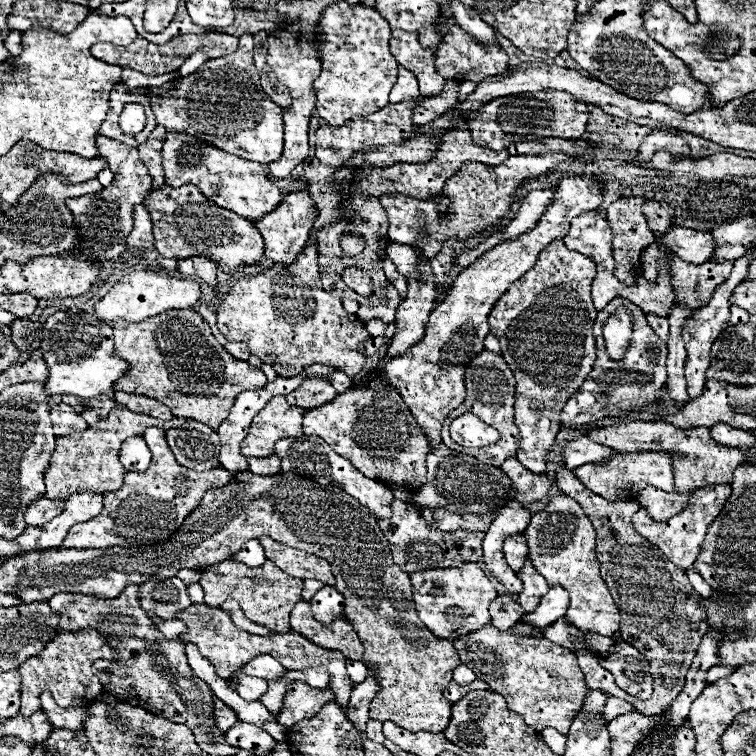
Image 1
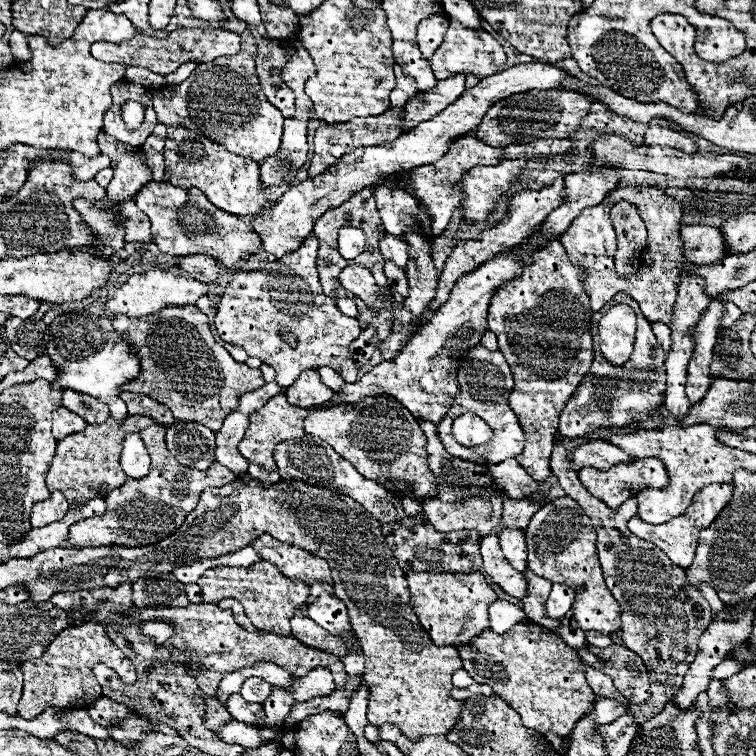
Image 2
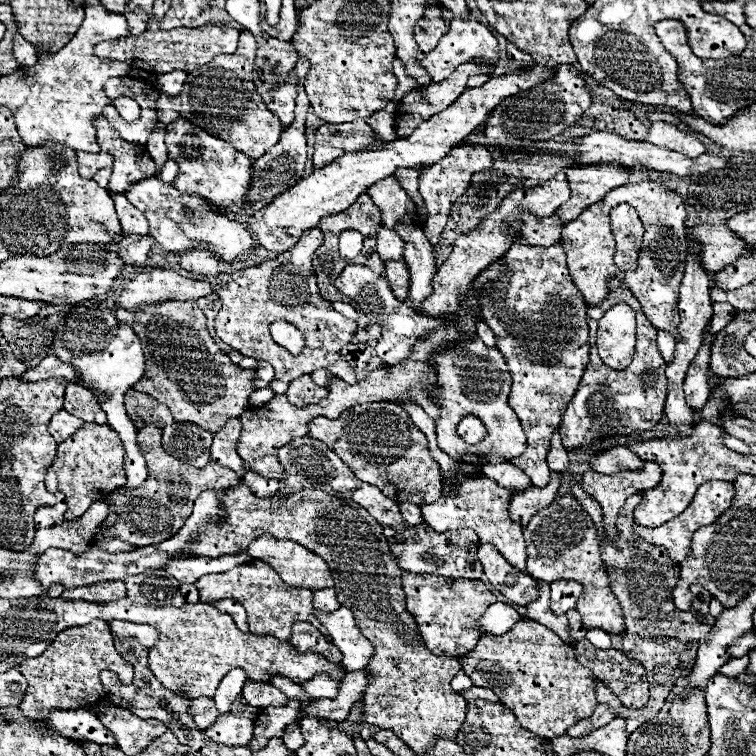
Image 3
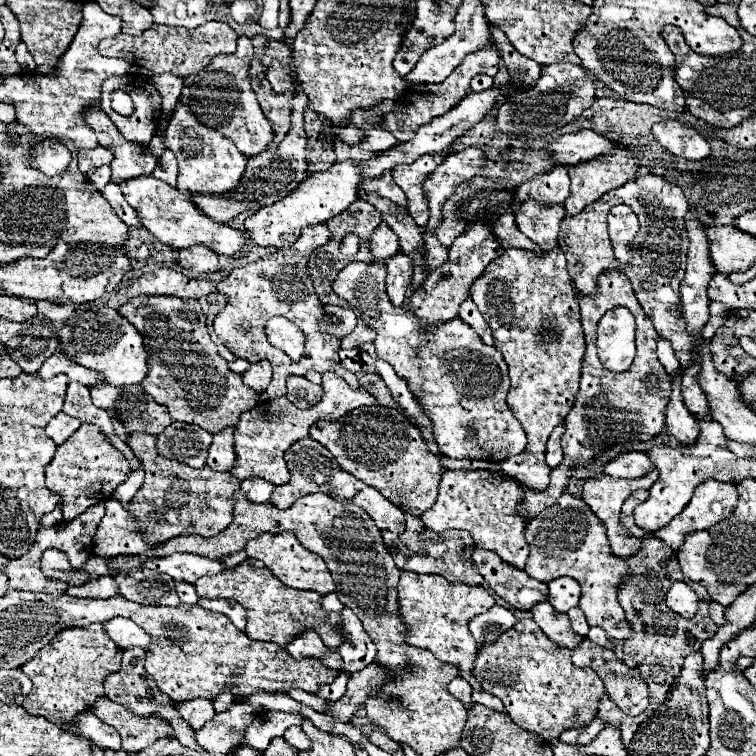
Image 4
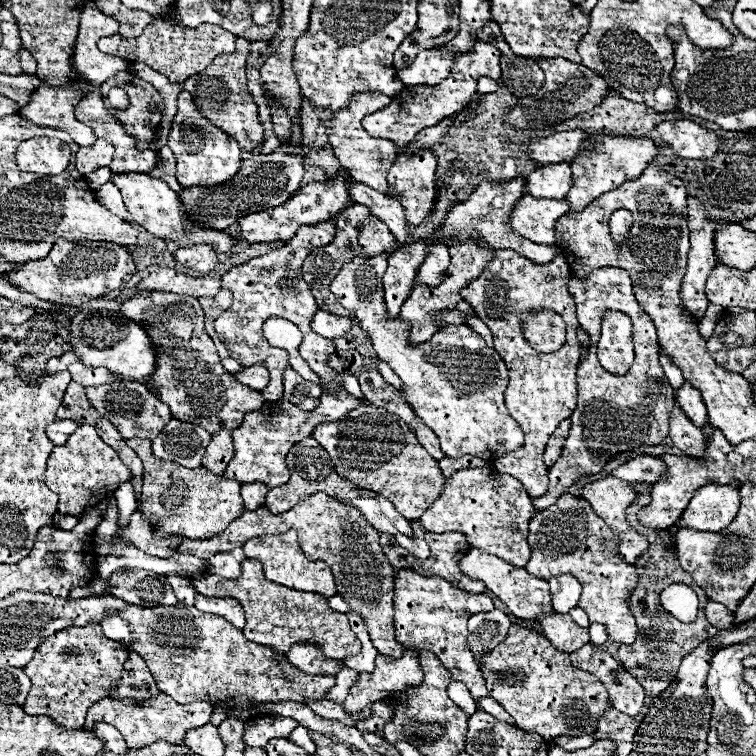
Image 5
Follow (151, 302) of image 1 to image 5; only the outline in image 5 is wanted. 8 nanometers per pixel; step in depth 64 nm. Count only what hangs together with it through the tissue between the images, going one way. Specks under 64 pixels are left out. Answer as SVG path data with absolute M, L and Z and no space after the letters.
M158 268L156 272L152 272L140 280L138 290L164 290L164 292L180 294L180 296L214 298L220 292L220 276L194 278L194 276L182 274L174 268Z

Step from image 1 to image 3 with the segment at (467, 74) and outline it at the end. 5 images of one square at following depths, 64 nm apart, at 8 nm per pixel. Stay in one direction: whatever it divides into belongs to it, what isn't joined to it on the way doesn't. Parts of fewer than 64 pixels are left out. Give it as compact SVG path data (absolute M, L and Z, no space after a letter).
M470 14L468 18L456 16L450 24L450 32L446 36L442 36L438 46L430 54L426 54L426 58L420 60L420 64L422 64L422 68L428 70L430 78L434 82L438 82L438 80L446 80L446 76L450 76L454 72L454 68L458 68L460 64L464 64L466 60L472 60L472 58L478 58L484 62L498 62L500 54L498 54L498 40L492 36L488 26Z

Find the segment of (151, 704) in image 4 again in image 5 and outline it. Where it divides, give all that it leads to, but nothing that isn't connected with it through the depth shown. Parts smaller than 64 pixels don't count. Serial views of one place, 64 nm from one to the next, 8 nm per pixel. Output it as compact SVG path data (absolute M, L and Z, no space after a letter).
M130 652L128 662L124 664L120 686L114 690L112 698L120 700L120 698L128 696L128 698L140 702L140 700L146 700L156 694L158 694L156 682L152 678L150 670L144 666L144 660L136 652Z

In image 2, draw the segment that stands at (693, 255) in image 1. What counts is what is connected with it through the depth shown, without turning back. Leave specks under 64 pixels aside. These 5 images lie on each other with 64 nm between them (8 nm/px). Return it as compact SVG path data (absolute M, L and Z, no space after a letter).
M682 226L684 256L696 266L710 266L724 260L728 254L726 238L714 226Z

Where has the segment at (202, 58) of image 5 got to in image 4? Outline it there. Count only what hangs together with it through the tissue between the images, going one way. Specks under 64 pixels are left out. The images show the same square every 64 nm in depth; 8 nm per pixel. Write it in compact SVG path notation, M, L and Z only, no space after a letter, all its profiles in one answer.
M206 22L194 30L152 24L148 30L144 30L142 36L118 34L112 38L104 38L98 44L98 52L110 58L124 58L130 64L148 68L156 74L172 72L174 76L186 78L206 68L216 54L232 54L236 50L236 40L238 40L238 34L234 34L234 30L228 24L218 24L218 22Z

